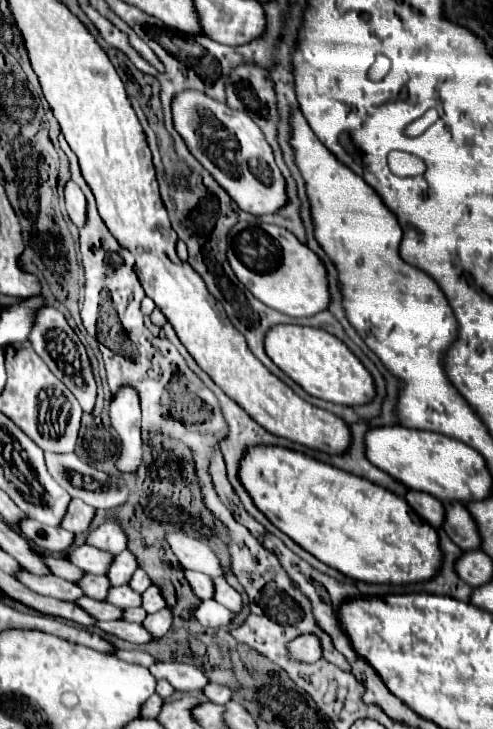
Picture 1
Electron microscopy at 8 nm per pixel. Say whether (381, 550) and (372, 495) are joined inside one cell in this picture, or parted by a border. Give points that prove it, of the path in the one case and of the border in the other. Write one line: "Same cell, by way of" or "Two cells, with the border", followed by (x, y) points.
Same cell, by way of (365, 524)

